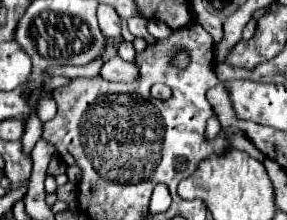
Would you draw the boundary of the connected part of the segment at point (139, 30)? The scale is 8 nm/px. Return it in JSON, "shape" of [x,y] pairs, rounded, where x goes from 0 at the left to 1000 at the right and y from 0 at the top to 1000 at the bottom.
{"shape":[[[449,91],[449,145],[470,164],[470,173],[498,173],[512,200],[540,200],[547,173],[533,173],[519,145],[512,145],[512,118],[505,118],[505,91]]]}

